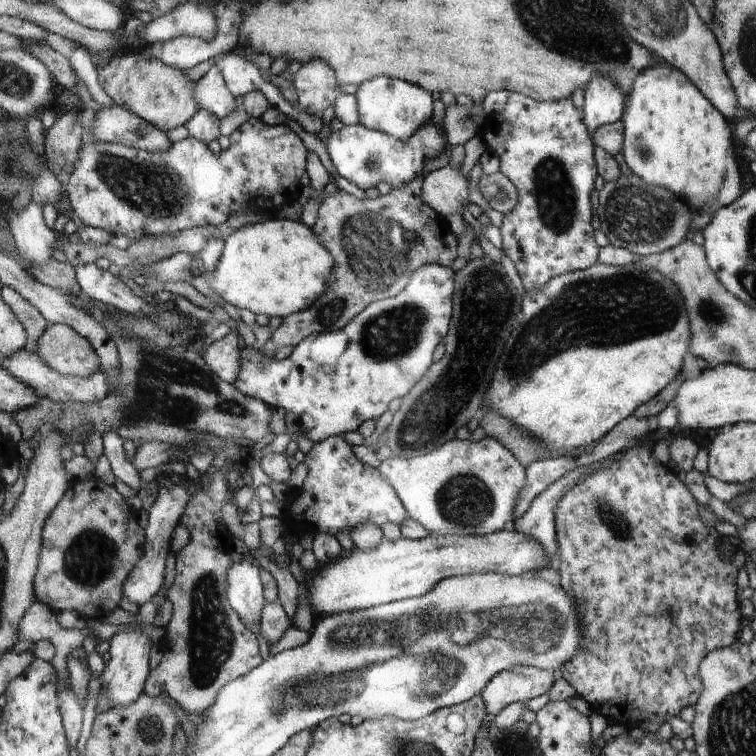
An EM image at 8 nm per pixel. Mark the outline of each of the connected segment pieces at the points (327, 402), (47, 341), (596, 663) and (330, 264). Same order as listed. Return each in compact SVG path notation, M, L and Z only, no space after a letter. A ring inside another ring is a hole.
M424 264L411 276L411 286L399 295L372 303L340 330L307 336L283 360L264 358L258 349L246 346L240 356L242 370L233 385L242 394L255 397L267 406L294 412L312 442L356 431L364 420L380 418L394 398L406 396L430 368L432 352L446 336L450 318L454 317L454 281L452 267Z
M50 323L38 338L36 353L64 375L90 378L102 367L99 355L87 337L62 323Z
M640 439L637 443L631 444L628 448L625 448L624 451L618 452L616 454L616 460L612 460L610 464L608 464L608 460L606 459L606 466L604 468L600 468L600 470L594 470L592 474L588 474L584 480L578 482L578 484L574 484L571 486L570 490L560 498L560 502L556 504L556 510L554 510L554 520L556 527L556 538L558 543L558 548L560 551L560 566L556 572L555 581L561 585L563 589L567 589L569 593L574 597L575 603L578 605L579 609L579 617L582 621L582 647L579 649L578 654L574 656L574 658L568 660L567 663L564 663L562 667L559 668L561 675L574 687L574 690L577 692L577 696L582 696L588 704L590 704L590 710L592 713L601 714L605 719L612 720L612 722L616 722L616 724L620 724L624 726L624 728L631 729L634 727L636 722L644 722L644 720L648 720L648 722L652 722L652 724L658 724L658 722L666 723L668 718L678 717L680 714L680 710L685 706L695 706L696 703L699 702L700 695L703 692L703 680L699 674L699 667L702 664L703 660L707 658L707 655L716 649L726 648L731 644L736 642L736 636L738 636L738 630L740 630L740 608L738 608L738 598L736 598L736 574L738 574L738 568L742 567L745 561L745 552L742 548L738 548L735 550L734 554L728 554L728 558L722 558L720 554L718 554L718 550L716 550L716 540L718 540L718 531L716 528L709 527L706 528L702 522L700 522L700 518L698 518L698 508L696 508L696 500L692 498L692 494L688 488L686 488L685 484L682 484L674 474L670 474L662 463L658 464L658 462L654 462L652 460L652 456L650 456L650 448L648 446L640 446L640 444L652 444L653 442L650 439Z
M271 217L265 222L233 230L224 241L222 254L214 272L204 271L201 276L212 292L216 292L222 300L230 302L236 308L246 308L254 314L264 314L268 317L286 318L310 308L327 291L334 268L335 258L310 227L299 220Z

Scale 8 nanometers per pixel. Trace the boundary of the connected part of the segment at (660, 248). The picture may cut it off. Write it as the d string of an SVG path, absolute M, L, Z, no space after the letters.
M620 174L618 180L605 182L599 190L599 206L596 208L600 230L604 232L610 244L624 248L639 256L658 255L672 246L678 246L686 236L686 226L692 220L692 214L686 214L686 206L680 202L680 196L668 188L652 186L636 176Z

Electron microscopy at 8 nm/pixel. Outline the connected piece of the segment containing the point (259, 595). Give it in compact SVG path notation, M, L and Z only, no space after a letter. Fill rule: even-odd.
M241 559L228 571L230 586L226 588L231 607L239 614L243 623L258 632L262 608L265 605L260 568L248 559Z

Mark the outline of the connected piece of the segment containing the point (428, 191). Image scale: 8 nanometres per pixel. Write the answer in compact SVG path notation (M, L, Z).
M445 166L425 175L423 180L423 200L442 216L460 214L468 217L469 176L461 168Z

